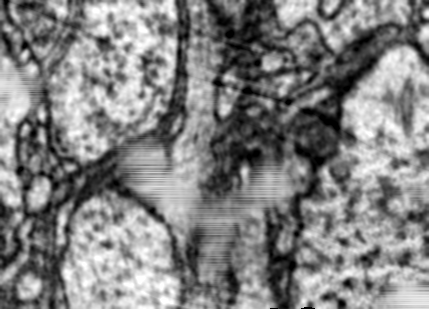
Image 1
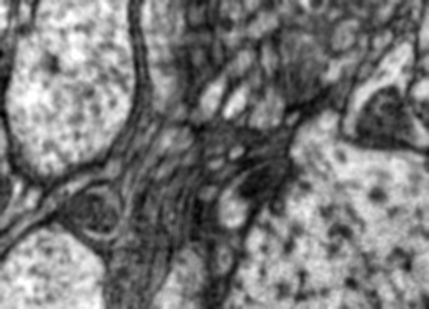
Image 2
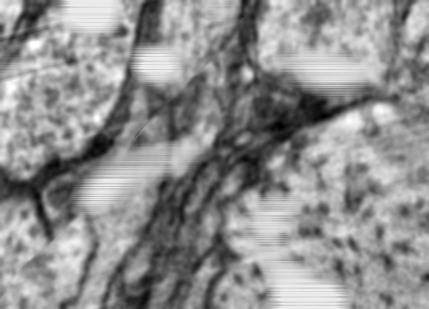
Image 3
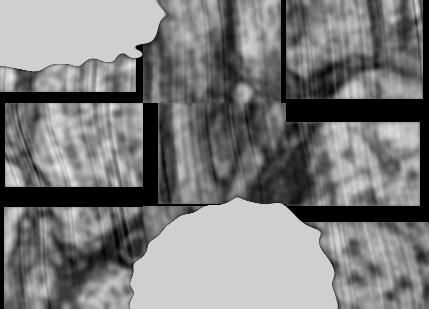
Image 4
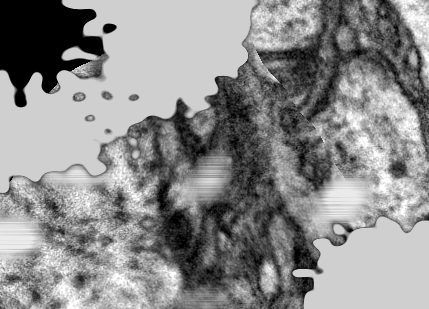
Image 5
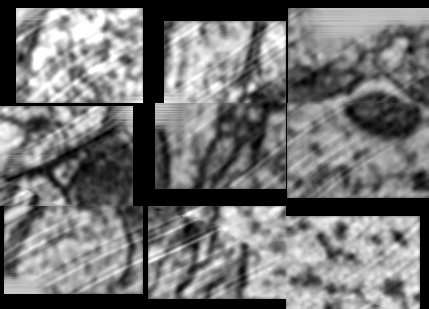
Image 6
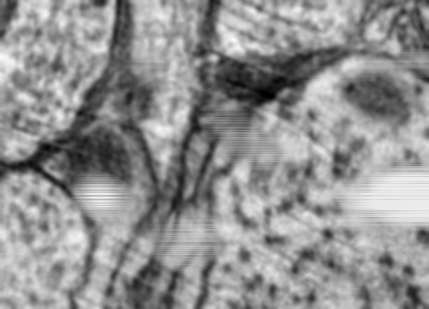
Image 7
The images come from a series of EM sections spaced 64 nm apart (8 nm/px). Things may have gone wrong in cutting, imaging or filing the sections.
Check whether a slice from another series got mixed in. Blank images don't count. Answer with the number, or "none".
none

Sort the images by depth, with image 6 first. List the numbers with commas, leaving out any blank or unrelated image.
6, 7, 3, 4, 1, 5, 2

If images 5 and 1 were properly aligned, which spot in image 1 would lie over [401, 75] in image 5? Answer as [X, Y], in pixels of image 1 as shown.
[44, 121]

